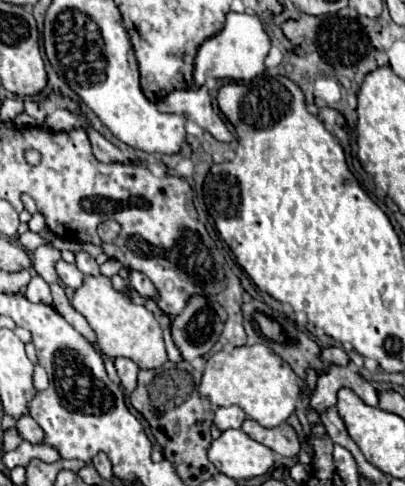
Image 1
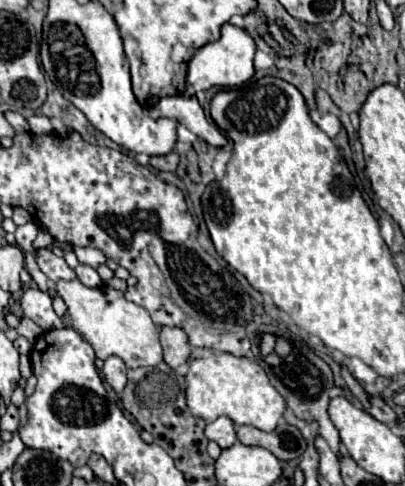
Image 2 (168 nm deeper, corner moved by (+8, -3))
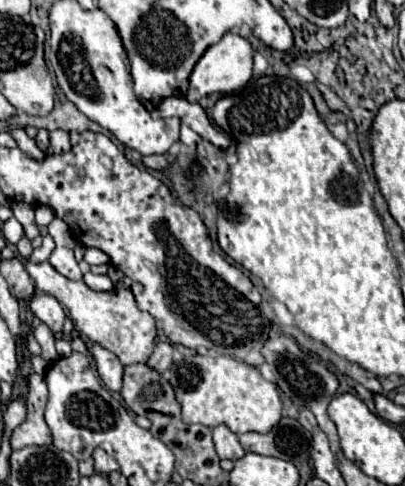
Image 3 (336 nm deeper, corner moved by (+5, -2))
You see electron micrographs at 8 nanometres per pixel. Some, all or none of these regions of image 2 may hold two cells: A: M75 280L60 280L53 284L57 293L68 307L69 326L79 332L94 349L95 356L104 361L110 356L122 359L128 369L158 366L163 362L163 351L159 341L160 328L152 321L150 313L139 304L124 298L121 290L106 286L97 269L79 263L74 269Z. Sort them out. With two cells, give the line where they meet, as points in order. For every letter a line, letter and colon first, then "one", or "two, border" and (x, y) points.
A: two, border (77, 279), (90, 287), (102, 284)

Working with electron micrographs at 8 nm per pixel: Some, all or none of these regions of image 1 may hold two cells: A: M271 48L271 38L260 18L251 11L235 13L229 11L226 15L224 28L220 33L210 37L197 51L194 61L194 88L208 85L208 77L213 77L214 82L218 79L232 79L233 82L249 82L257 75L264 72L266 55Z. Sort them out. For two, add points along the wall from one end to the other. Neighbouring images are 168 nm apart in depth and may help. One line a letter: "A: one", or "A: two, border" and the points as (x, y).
A: one

